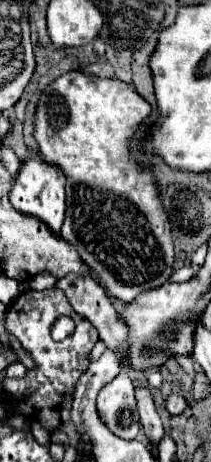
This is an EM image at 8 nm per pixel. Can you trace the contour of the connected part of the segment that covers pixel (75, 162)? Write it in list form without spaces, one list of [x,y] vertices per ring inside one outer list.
[[[73,69],[73,71],[67,71],[63,75],[59,75],[57,79],[53,79],[51,83],[47,83],[43,87],[43,93],[33,109],[33,135],[35,135],[35,141],[39,145],[39,153],[43,155],[43,159],[47,163],[55,163],[61,167],[61,171],[65,173],[67,177],[67,213],[65,213],[65,223],[61,227],[61,237],[67,239],[81,255],[81,259],[87,263],[89,269],[93,269],[93,273],[97,275],[97,281],[117,299],[125,301],[125,303],[131,303],[135,299],[135,295],[139,295],[141,291],[151,291],[155,287],[161,287],[169,275],[173,273],[173,239],[171,239],[171,229],[169,229],[169,217],[161,205],[161,197],[157,193],[157,185],[155,185],[155,179],[153,175],[149,173],[149,169],[143,169],[141,163],[137,159],[133,159],[127,151],[127,145],[129,145],[129,137],[135,133],[137,125],[151,113],[151,105],[135,91],[133,85],[127,85],[125,81],[121,79],[101,79],[101,77],[95,77],[95,75],[87,75],[83,73],[81,69]]]

